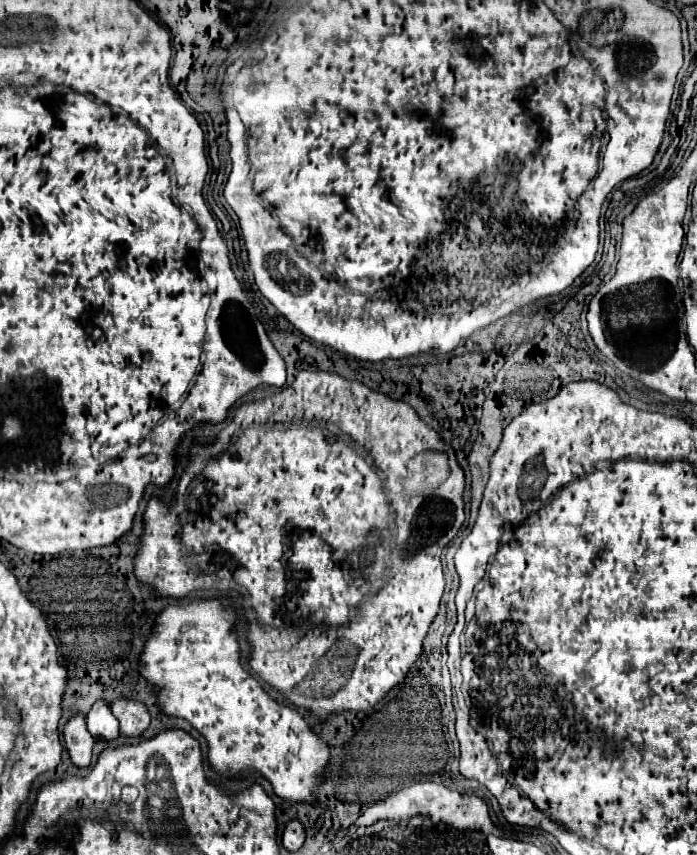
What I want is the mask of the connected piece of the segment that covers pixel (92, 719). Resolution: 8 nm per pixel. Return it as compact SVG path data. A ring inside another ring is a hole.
M97 701L87 715L87 729L95 741L113 741L119 737L119 723L113 717L109 705L105 701Z

